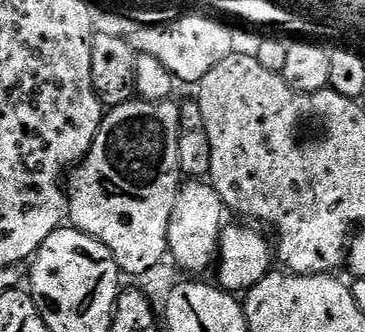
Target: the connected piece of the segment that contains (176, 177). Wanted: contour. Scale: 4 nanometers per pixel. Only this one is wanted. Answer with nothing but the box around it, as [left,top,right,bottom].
[68,100,184,274]

